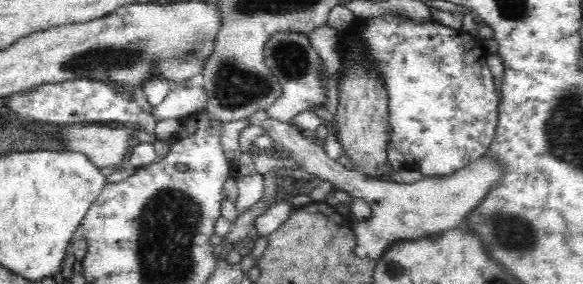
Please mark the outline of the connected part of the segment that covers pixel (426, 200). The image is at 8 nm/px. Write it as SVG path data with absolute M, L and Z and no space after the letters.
M265 110L250 114L245 122L264 127L266 134L278 144L288 148L303 174L317 177L319 181L328 180L334 187L348 192L354 199L363 200L370 205L373 213L368 220L352 222L352 231L357 241L352 251L358 258L369 258L375 262L394 241L422 239L457 228L465 221L466 216L485 200L489 188L494 186L504 174L502 164L495 158L484 155L449 175L436 177L424 175L421 180L412 184L395 183L387 177L376 179L356 169L347 169L338 161L329 158L324 147L312 143L310 139L301 135L290 122L268 118Z

